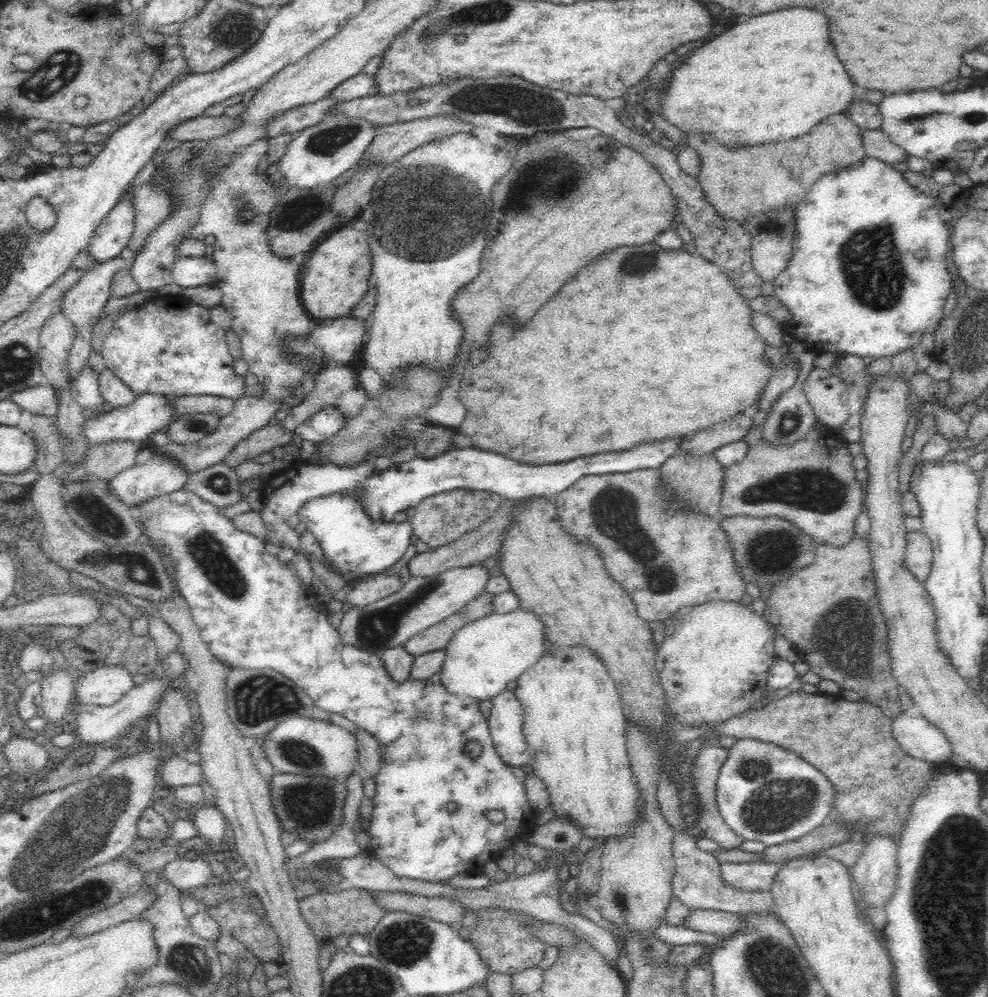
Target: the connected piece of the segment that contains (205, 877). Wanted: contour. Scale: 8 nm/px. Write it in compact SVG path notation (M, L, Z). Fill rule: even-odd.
M200 856L196 860L180 858L170 862L162 871L162 875L180 892L196 889L214 876L209 864L204 862Z

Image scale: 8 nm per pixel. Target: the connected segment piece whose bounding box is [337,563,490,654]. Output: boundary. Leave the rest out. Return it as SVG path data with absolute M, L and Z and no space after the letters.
M483 563L466 568L450 568L436 576L407 576L398 592L344 613L337 630L347 645L380 654L386 648L404 644L417 632L460 611L484 591L489 578L489 569Z

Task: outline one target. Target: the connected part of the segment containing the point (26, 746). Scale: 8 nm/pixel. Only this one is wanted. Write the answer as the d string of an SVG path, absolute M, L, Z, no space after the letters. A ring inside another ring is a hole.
M17 736L9 739L3 746L4 756L8 759L11 768L11 777L28 776L37 777L39 771L49 766L47 742L42 740L30 740Z

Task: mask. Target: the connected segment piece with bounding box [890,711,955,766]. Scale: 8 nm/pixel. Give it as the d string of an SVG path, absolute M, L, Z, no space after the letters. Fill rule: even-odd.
M901 711L895 718L890 718L890 727L898 744L910 756L933 766L955 760L952 745L946 735L922 715L907 716Z

